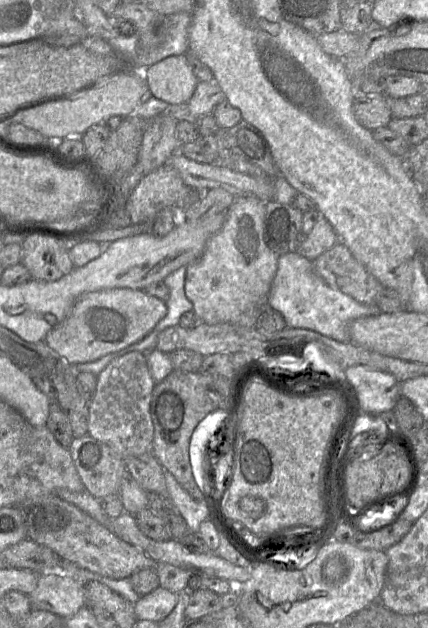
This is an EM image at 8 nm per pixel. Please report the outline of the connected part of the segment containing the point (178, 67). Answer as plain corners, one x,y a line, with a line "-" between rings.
186,55
170,56
143,72
148,91
170,105
185,105
198,84

